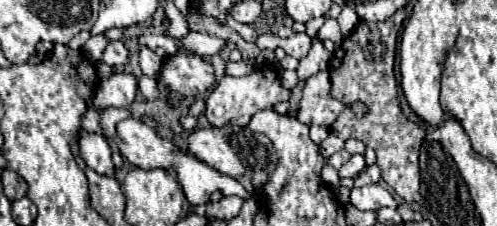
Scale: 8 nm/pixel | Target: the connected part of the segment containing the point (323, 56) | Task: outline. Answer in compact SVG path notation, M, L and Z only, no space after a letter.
M313 40L313 46L305 58L299 60L297 76L301 82L307 82L307 78L315 76L319 70L329 70L329 58L331 54L323 48L319 40Z

